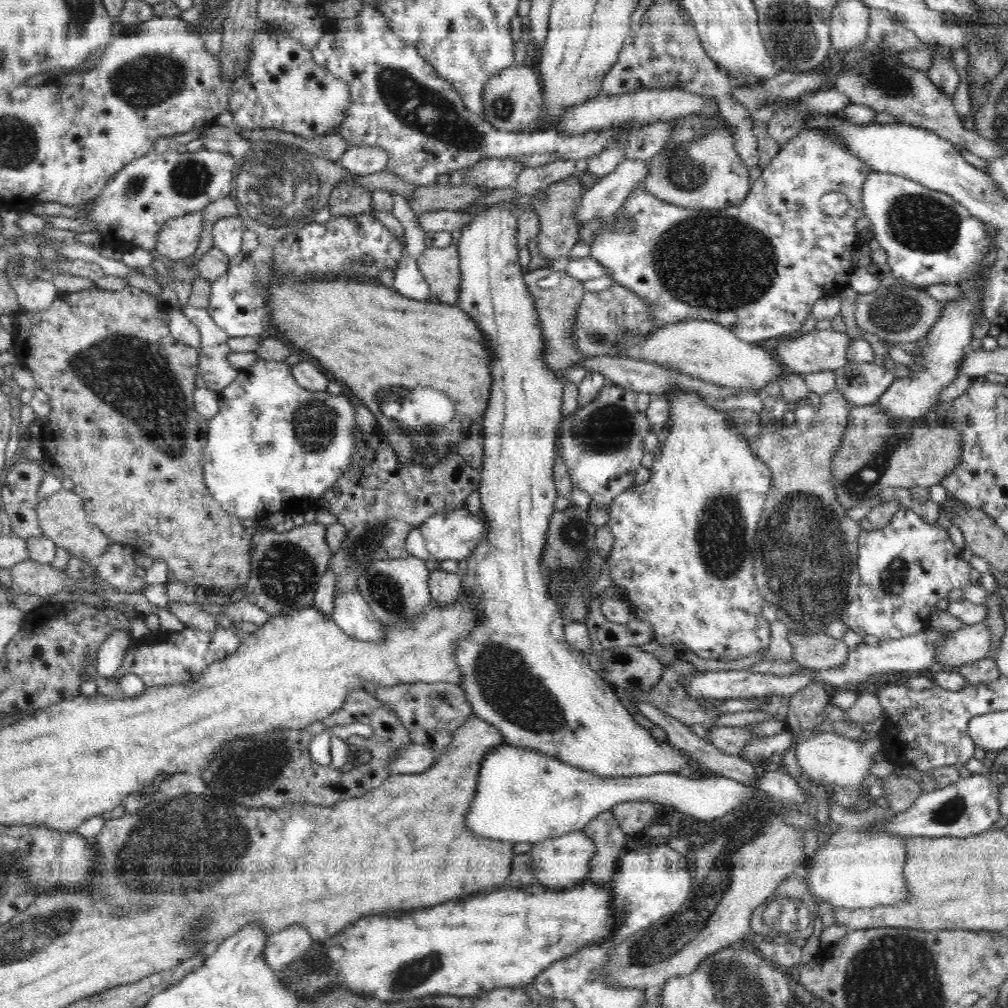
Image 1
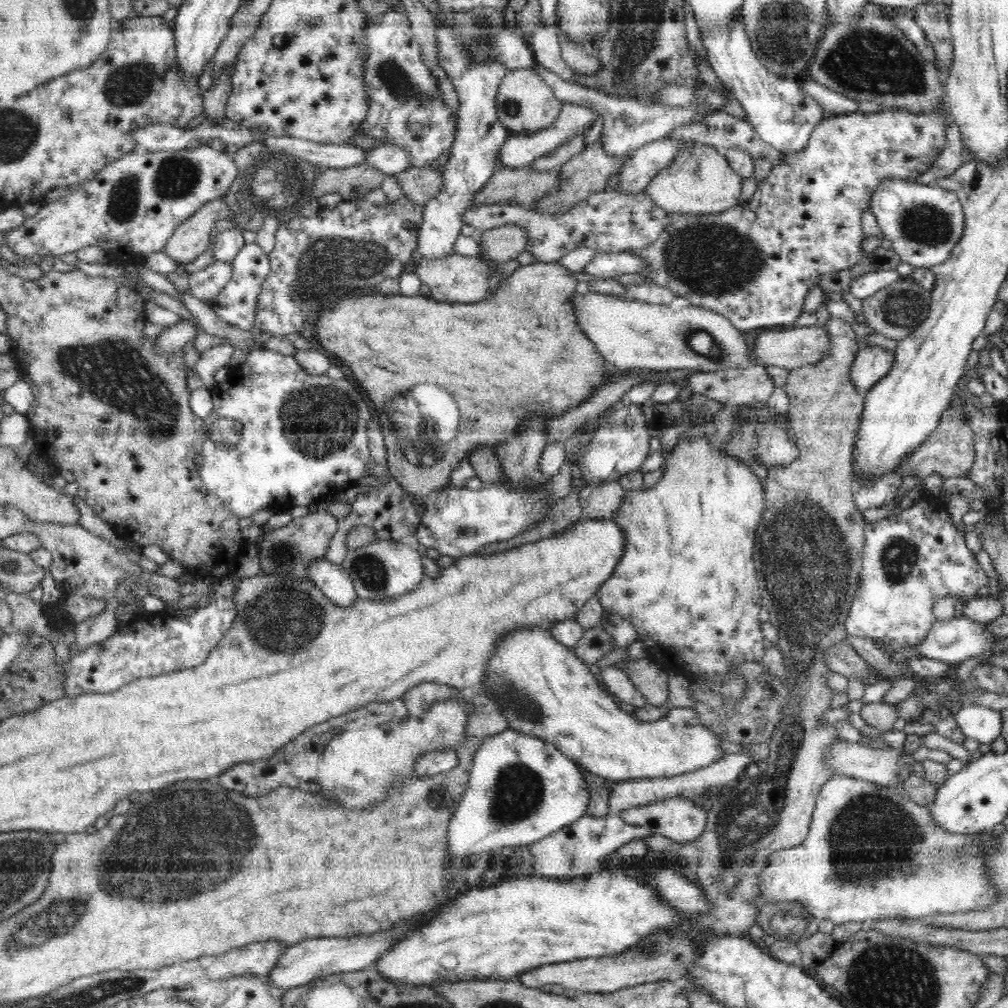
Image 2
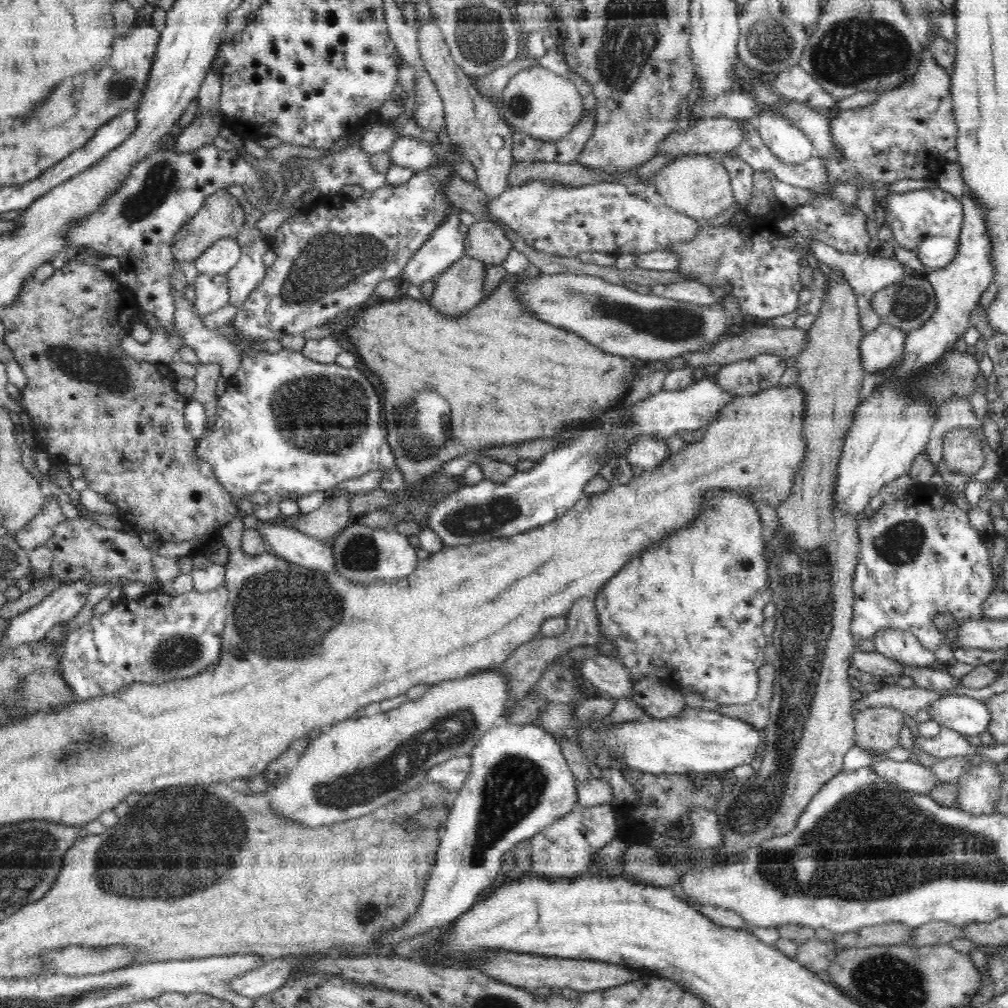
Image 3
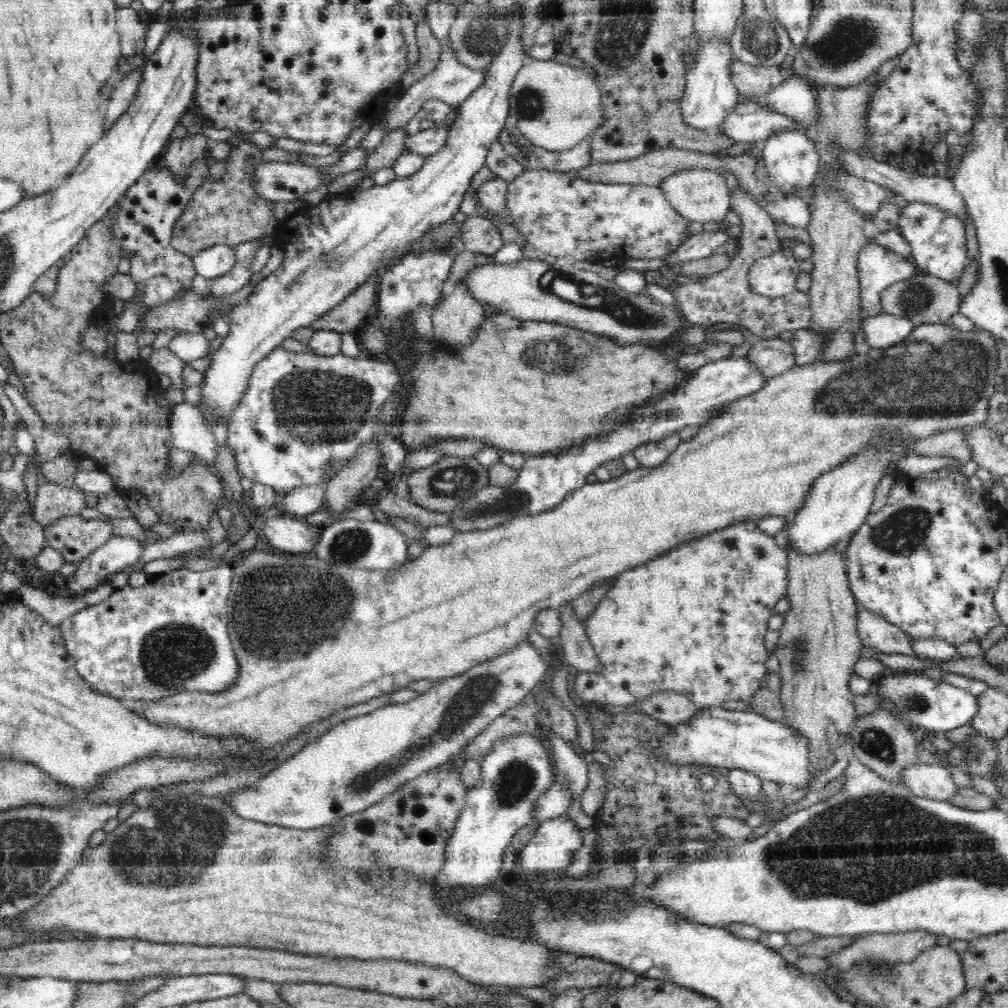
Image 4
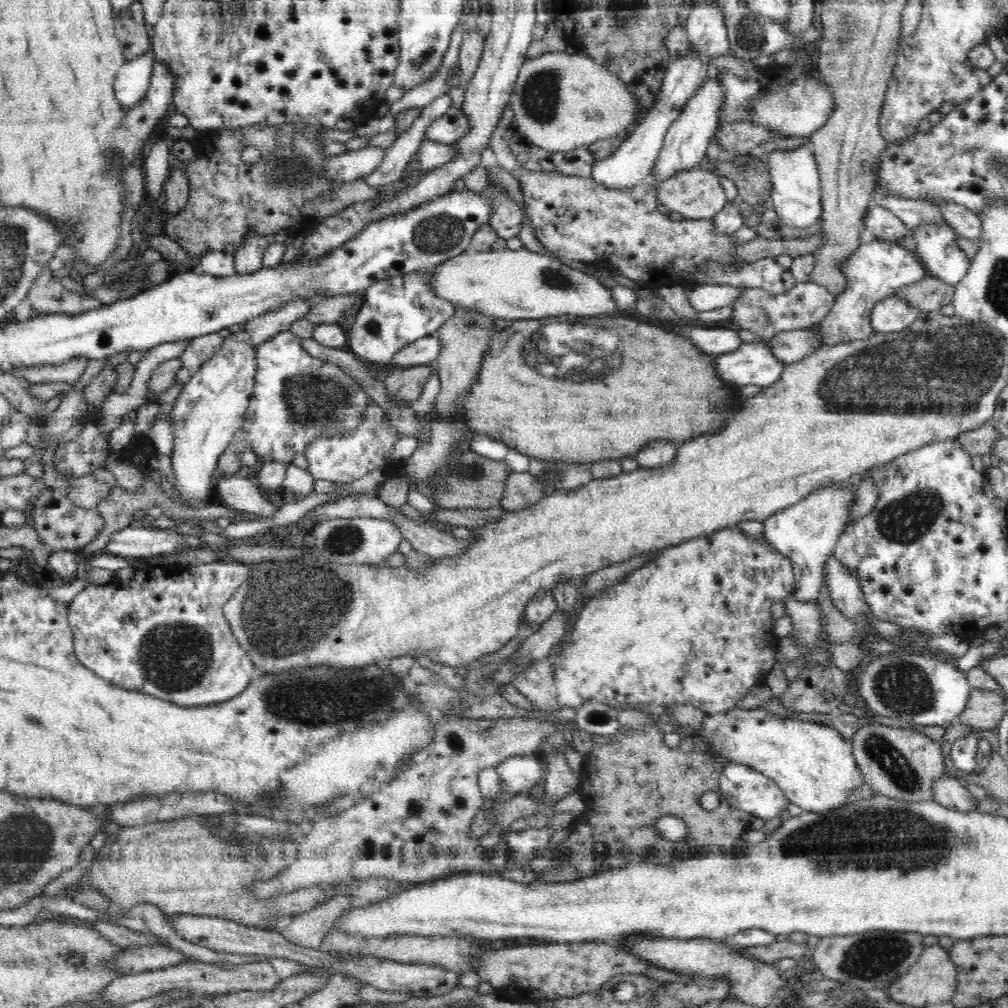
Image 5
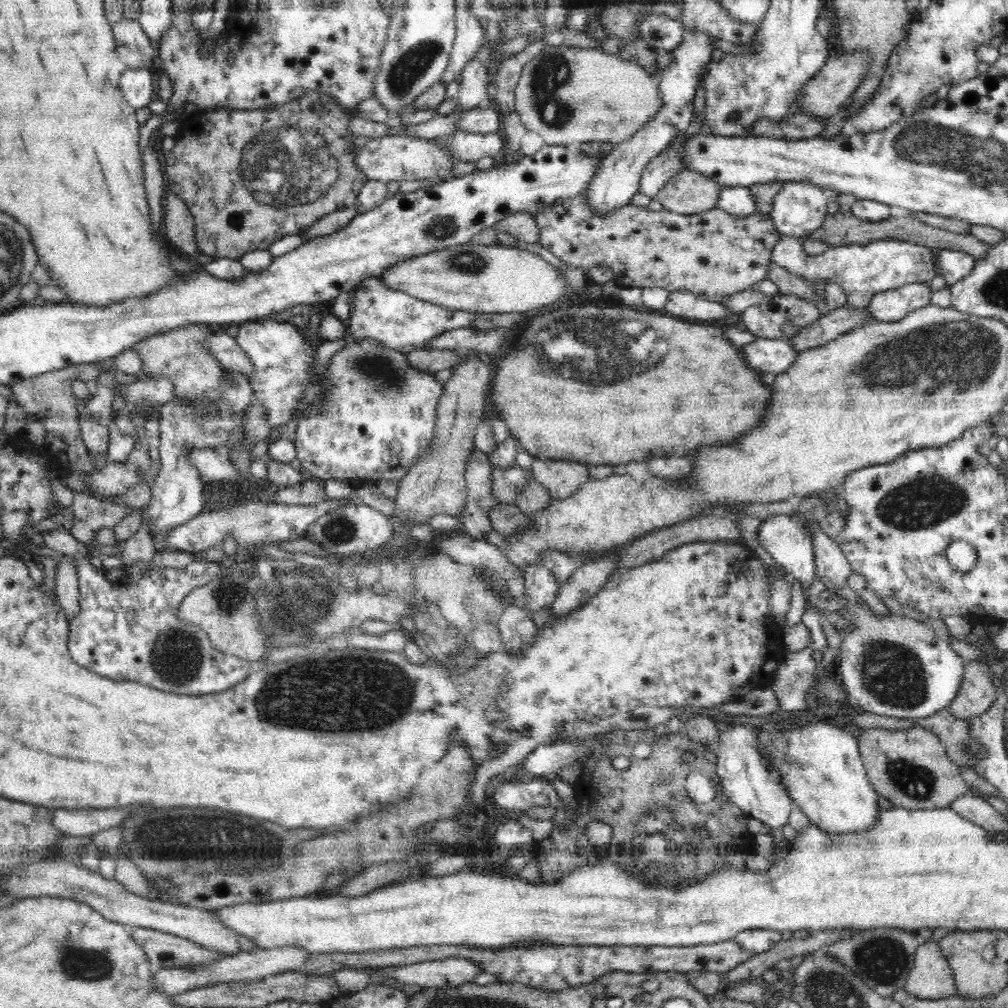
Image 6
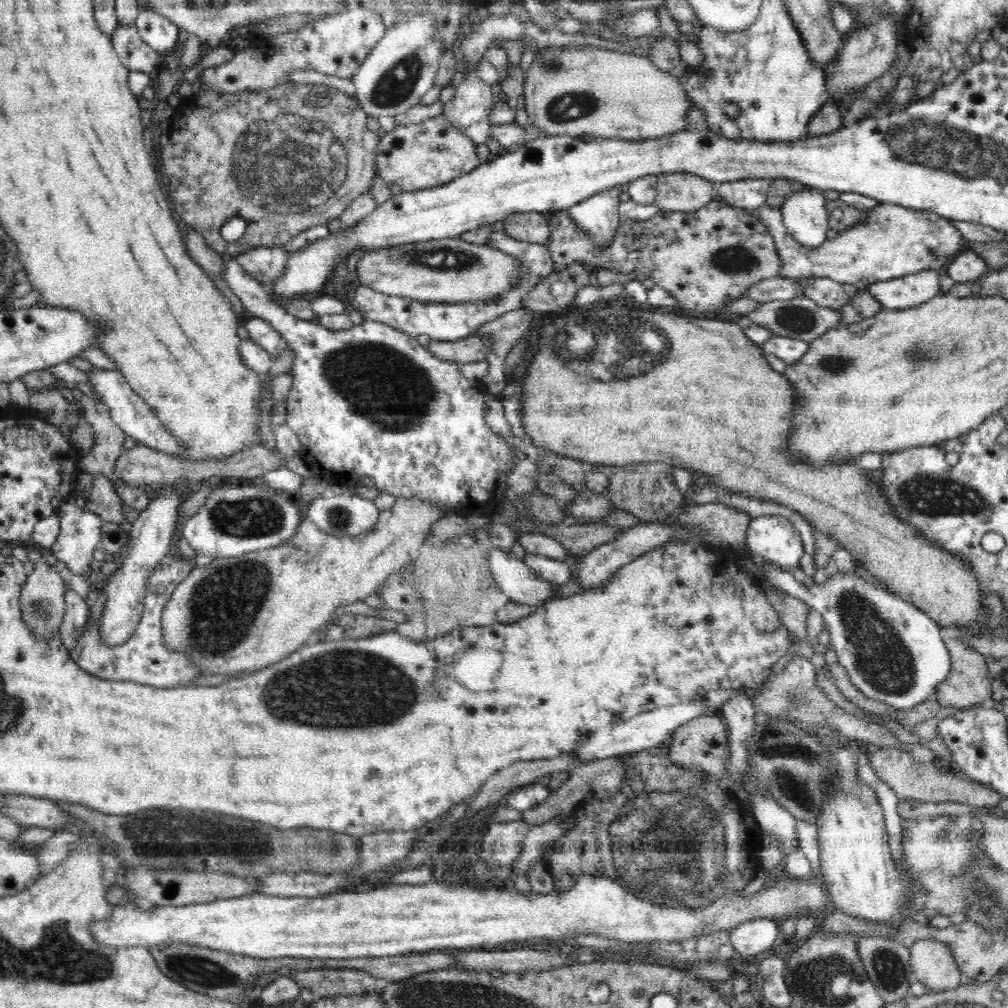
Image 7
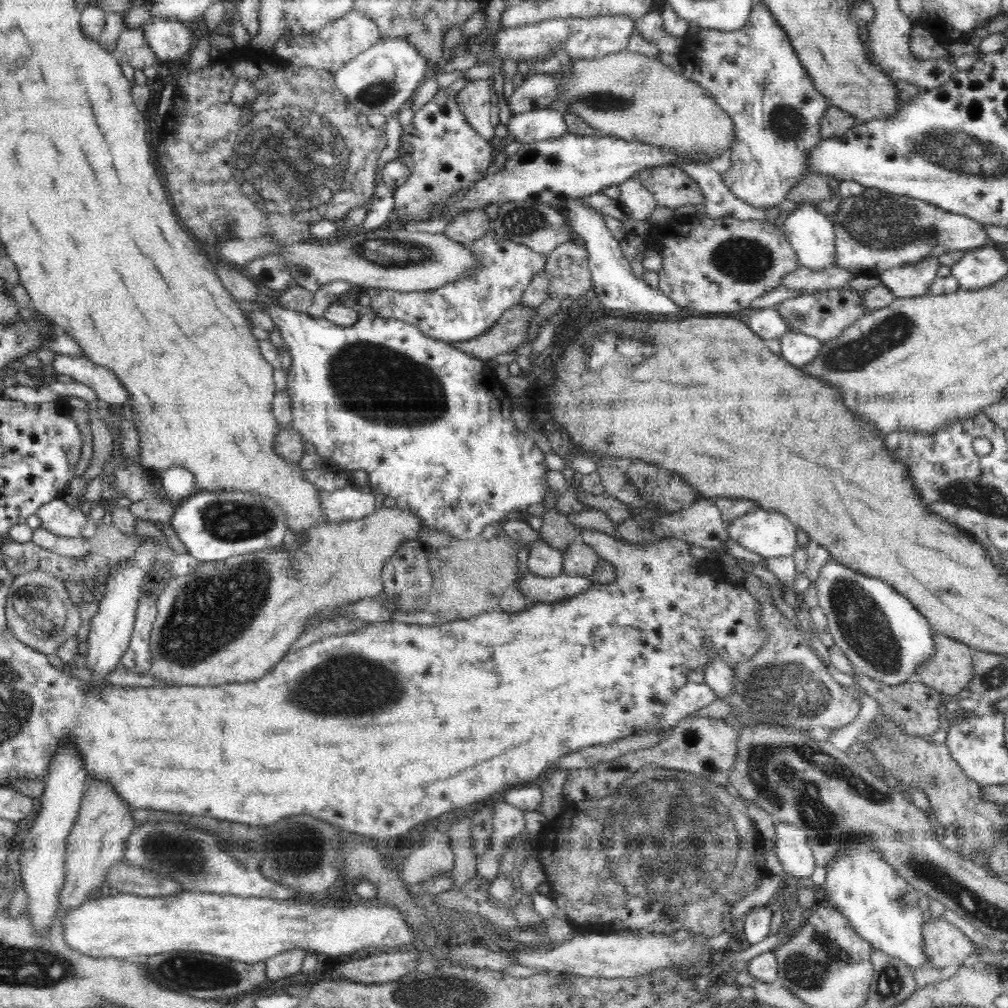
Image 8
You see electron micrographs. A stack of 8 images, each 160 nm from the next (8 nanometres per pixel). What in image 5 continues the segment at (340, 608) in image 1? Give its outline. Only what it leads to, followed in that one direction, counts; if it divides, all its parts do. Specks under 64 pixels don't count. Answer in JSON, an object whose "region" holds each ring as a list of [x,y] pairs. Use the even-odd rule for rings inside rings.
{"region":[[[222,475],[214,487],[224,503],[232,509],[246,514],[256,514],[257,520],[271,518],[280,510],[273,504],[272,498],[265,496],[251,477],[239,478],[234,475]]]}

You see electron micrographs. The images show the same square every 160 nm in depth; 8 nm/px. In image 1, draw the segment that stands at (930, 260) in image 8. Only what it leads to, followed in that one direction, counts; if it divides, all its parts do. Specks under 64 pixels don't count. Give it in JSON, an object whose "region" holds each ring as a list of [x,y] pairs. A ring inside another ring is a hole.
{"region":[[[871,356],[871,362],[846,363],[835,370],[835,388],[848,399],[851,406],[871,405],[892,384],[894,374],[884,365],[878,365]]]}

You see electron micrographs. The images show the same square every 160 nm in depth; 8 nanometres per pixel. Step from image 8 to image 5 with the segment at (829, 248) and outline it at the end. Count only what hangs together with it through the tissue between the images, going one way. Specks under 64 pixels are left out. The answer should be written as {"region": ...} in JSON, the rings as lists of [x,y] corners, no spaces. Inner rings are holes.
{"region":[[[802,146],[793,150],[776,150],[766,157],[766,168],[772,177],[769,204],[775,208],[780,220],[790,228],[808,228],[822,216],[820,175],[812,147]]]}

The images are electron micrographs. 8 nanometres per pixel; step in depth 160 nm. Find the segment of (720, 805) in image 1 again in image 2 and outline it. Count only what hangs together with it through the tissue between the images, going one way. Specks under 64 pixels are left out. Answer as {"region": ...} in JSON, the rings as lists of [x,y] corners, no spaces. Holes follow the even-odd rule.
{"region":[[[506,729],[488,735],[476,750],[466,790],[448,825],[447,849],[451,870],[462,870],[472,856],[500,851],[506,846],[531,845],[545,836],[570,826],[586,814],[589,792],[580,768],[558,747],[518,730]]]}

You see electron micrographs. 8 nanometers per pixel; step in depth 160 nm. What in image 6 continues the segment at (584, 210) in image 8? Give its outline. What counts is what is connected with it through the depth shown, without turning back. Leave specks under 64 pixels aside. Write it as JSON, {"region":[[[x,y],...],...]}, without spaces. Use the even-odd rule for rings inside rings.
{"region":[[[689,31],[682,44],[672,52],[670,65],[658,75],[662,97],[660,112],[654,116],[654,120],[642,126],[634,137],[613,146],[611,154],[605,155],[596,168],[596,174],[587,190],[587,205],[595,212],[612,212],[630,203],[631,197],[639,192],[639,180],[647,164],[666,150],[682,132],[687,132],[694,114],[696,88],[712,64],[711,56],[716,49],[714,40],[706,33]]]}

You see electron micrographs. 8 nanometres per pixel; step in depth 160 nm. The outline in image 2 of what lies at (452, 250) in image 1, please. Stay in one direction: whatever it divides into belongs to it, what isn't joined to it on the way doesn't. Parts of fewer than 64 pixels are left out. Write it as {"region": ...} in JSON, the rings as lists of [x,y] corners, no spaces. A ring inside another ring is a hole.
{"region":[[[453,253],[438,260],[422,258],[415,272],[421,278],[422,285],[430,289],[428,296],[438,302],[475,303],[487,299],[494,290],[490,279],[490,265],[478,256]]]}

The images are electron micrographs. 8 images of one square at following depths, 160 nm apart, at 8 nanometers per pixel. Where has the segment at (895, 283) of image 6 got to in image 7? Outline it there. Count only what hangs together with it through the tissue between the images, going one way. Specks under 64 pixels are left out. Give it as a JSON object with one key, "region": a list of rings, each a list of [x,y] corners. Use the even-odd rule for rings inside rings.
{"region":[[[877,202],[871,209],[863,211],[865,214],[863,221],[854,223],[854,226],[845,228],[838,234],[831,234],[829,239],[820,246],[804,246],[794,240],[794,237],[790,236],[784,227],[780,207],[764,205],[762,208],[749,209],[749,212],[755,214],[774,237],[776,250],[782,261],[778,277],[790,277],[793,280],[799,276],[810,275],[811,278],[814,275],[815,277],[828,277],[842,284],[852,284],[855,288],[863,290],[876,282],[886,282],[890,278],[902,278],[907,274],[923,270],[938,271],[948,265],[950,259],[957,253],[965,250],[963,245],[966,240],[960,233],[960,229],[954,225],[954,220],[944,218],[932,211],[914,210],[894,203]]]}

